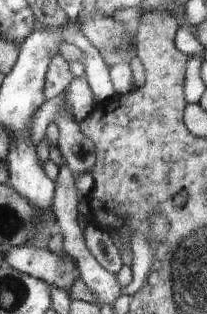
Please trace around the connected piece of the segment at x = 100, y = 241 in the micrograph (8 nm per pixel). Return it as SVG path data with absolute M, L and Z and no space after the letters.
M90 222L83 235L86 238L85 246L98 264L107 272L118 275L123 268L123 263L109 232L102 231Z

